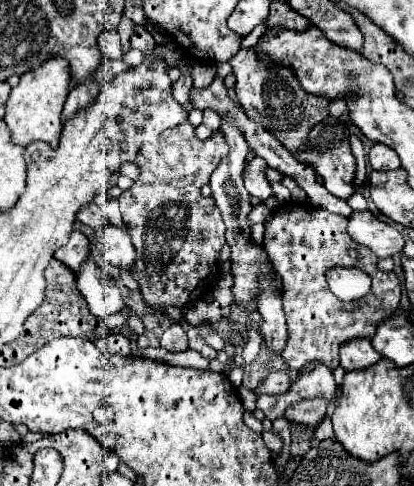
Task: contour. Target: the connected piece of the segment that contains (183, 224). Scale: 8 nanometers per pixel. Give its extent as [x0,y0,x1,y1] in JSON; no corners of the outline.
[118,121,228,311]

